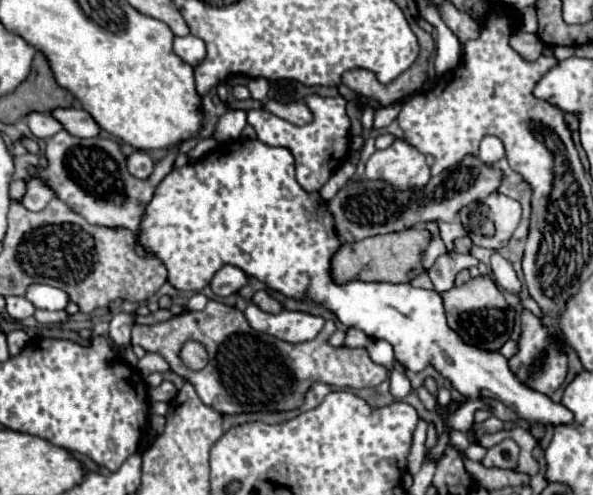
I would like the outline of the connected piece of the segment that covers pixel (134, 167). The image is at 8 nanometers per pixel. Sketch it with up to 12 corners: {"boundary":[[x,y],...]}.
{"boundary":[[144,153],[128,157],[128,169],[138,179],[148,179],[154,163]]}

